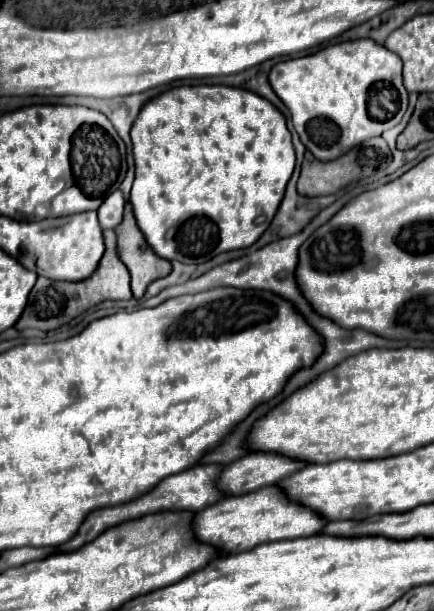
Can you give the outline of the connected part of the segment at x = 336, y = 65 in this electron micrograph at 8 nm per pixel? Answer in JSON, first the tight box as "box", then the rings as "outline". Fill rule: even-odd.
{"box":[270,38,408,162],"outline":[[[368,38],[340,42],[334,46],[326,46],[314,54],[280,62],[270,70],[270,84],[272,90],[278,94],[278,98],[290,110],[292,124],[304,146],[318,160],[324,162],[346,154],[350,148],[368,138],[382,136],[382,132],[386,132],[388,128],[394,128],[394,124],[402,120],[408,106],[408,92],[402,86],[400,56]]]}

